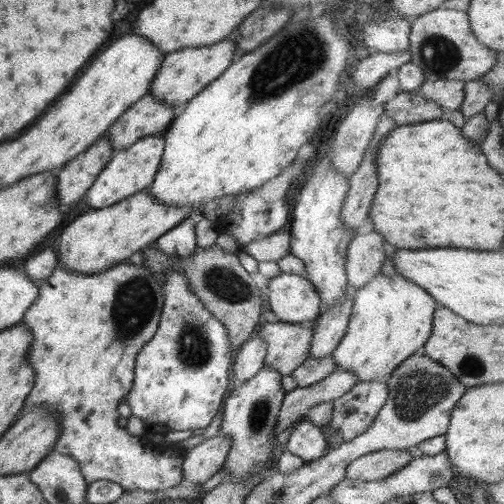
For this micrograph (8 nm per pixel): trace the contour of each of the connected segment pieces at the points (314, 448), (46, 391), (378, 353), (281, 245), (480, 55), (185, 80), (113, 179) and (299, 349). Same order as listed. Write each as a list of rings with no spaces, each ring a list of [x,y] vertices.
[[[308,419],[295,424],[294,431],[290,434],[286,450],[303,458],[306,462],[324,456],[329,448],[329,439],[321,427],[312,424]]]
[[[130,260],[102,272],[82,274],[58,265],[39,285],[38,298],[21,320],[33,334],[27,362],[35,374],[34,386],[26,398],[23,412],[34,406],[49,406],[57,412],[61,431],[54,445],[55,451],[78,461],[86,484],[111,480],[125,491],[156,492],[186,480],[181,469],[185,455],[179,447],[157,446],[145,441],[143,436],[130,434],[117,423],[118,406],[124,402],[134,382],[136,357],[157,331],[165,301],[163,283],[143,265],[133,265]]]
[[[378,273],[360,289],[353,292],[354,302],[350,313],[346,334],[331,353],[337,368],[351,370],[359,382],[384,379],[409,356],[422,350],[433,327],[433,314],[437,309],[437,300],[423,288],[410,282],[405,276],[382,275]]]
[[[278,231],[271,235],[245,244],[243,250],[256,261],[275,263],[280,261],[280,258],[285,258],[291,253],[290,249],[290,233],[287,231]]]
[[[438,7],[436,10],[417,15],[411,22],[409,34],[411,61],[423,70],[426,79],[461,80],[480,79],[495,64],[498,52],[478,42],[472,32],[469,16],[462,10]]]
[[[231,37],[210,46],[181,48],[166,54],[148,93],[155,96],[157,100],[176,106],[180,110],[203,88],[217,79],[233,63],[238,54],[237,43]]]
[[[151,135],[136,141],[129,148],[116,150],[100,171],[94,185],[86,192],[86,202],[94,209],[112,206],[134,194],[149,189],[161,163],[165,142],[162,136]]]
[[[274,319],[256,329],[267,342],[265,364],[282,376],[290,375],[308,357],[313,337],[310,324],[287,323]]]

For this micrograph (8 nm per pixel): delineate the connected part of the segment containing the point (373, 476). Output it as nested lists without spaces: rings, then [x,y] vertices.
[[[382,449],[366,453],[353,460],[346,471],[346,478],[366,482],[380,480],[404,468],[413,459],[409,450]]]

